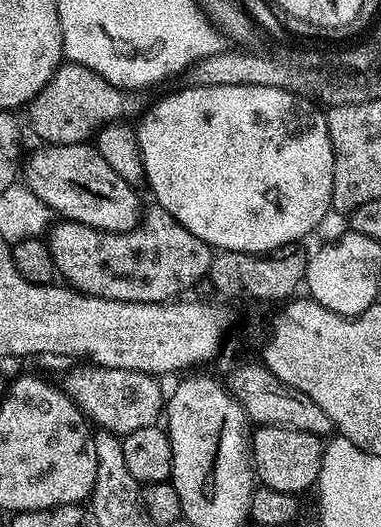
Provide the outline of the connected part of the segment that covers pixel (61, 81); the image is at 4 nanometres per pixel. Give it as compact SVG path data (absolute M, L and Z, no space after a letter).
M64 62L49 78L47 85L26 105L27 120L49 144L81 144L90 141L100 128L127 118L135 108L136 93L113 86L93 70L80 64Z

